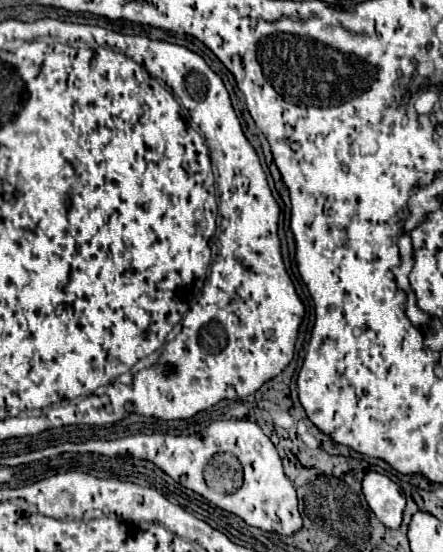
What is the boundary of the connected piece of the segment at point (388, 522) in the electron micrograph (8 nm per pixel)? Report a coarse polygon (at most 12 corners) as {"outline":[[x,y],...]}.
{"outline":[[370,471],[362,491],[374,515],[398,529],[406,507],[400,487]]}

